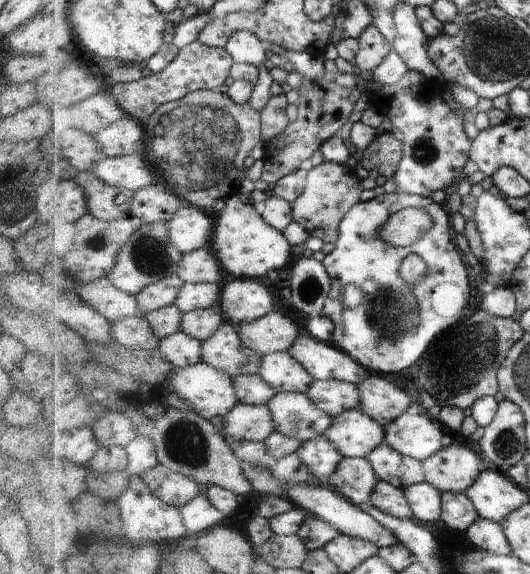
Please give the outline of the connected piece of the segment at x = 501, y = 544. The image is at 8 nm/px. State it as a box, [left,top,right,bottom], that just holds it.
[467,516,514,555]

